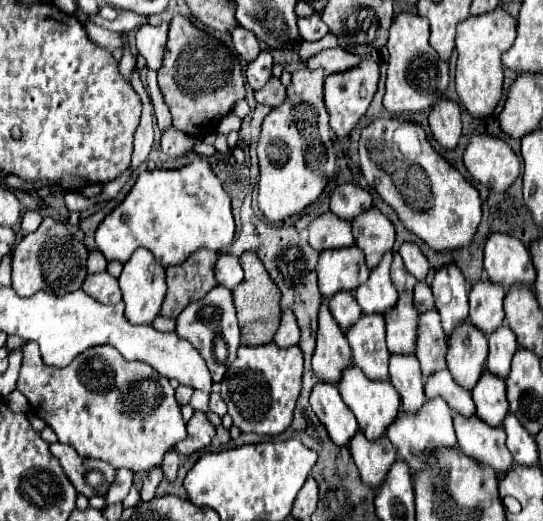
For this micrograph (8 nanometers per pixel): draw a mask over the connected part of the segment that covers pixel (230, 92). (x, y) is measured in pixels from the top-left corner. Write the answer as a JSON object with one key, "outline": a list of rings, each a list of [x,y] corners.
{"outline":[[[175,16],[169,24],[159,88],[173,116],[173,128],[189,136],[213,134],[233,104],[245,98],[245,86],[237,56],[213,36],[197,30],[185,16]]]}

